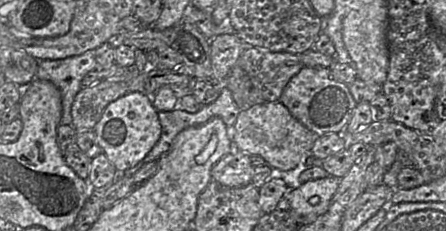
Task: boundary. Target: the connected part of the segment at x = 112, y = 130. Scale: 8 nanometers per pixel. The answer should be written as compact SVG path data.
M130 92L105 107L93 131L101 152L118 172L123 172L135 166L150 152L160 138L161 125L158 111L148 96Z

